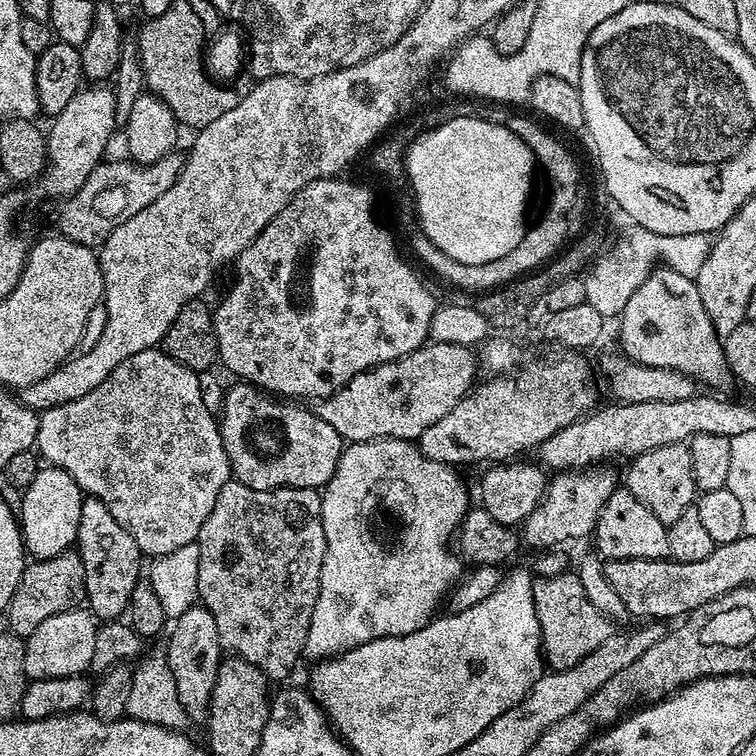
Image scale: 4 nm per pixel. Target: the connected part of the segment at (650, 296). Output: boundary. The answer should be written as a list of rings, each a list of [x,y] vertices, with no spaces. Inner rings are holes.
[[[657,266],[652,273],[630,295],[630,300],[621,310],[618,317],[620,323],[620,344],[623,355],[629,360],[637,360],[646,366],[658,366],[678,370],[691,376],[701,385],[709,384],[709,389],[724,390],[728,383],[733,383],[734,377],[726,362],[726,354],[722,337],[714,330],[710,322],[710,314],[706,314],[706,306],[702,306],[702,294],[698,294],[695,279],[683,277],[675,270],[665,266]]]

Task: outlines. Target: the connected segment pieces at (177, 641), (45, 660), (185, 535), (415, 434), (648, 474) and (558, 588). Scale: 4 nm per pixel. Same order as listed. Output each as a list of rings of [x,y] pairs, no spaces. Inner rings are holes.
[[[203,606],[186,610],[178,619],[171,621],[166,655],[170,674],[174,674],[174,686],[178,686],[178,698],[185,713],[203,721],[208,714],[210,694],[214,690],[214,678],[218,676],[218,666],[222,659],[222,649],[218,638],[218,626],[214,626],[214,614]]]
[[[80,606],[54,614],[54,618],[46,618],[46,622],[42,622],[42,626],[35,628],[24,640],[24,673],[29,680],[66,678],[87,673],[94,658],[97,627],[96,617]]]
[[[159,347],[147,348],[126,358],[126,362],[122,362],[118,366],[118,370],[110,373],[106,382],[94,386],[94,390],[90,390],[90,394],[82,394],[82,398],[74,398],[74,402],[66,402],[62,406],[54,406],[39,413],[40,421],[38,422],[35,451],[44,460],[48,459],[45,461],[51,467],[66,470],[66,474],[70,474],[70,478],[74,478],[74,482],[78,482],[81,492],[93,500],[101,500],[110,510],[110,514],[114,514],[114,518],[118,518],[118,522],[122,522],[122,526],[126,530],[130,530],[134,542],[138,542],[141,553],[148,558],[165,556],[170,554],[170,550],[178,550],[178,546],[195,544],[196,539],[200,537],[202,522],[206,522],[206,518],[210,518],[210,510],[214,510],[218,490],[222,490],[222,486],[232,476],[232,467],[226,458],[226,446],[222,446],[220,426],[213,409],[211,412],[207,402],[204,401],[204,388],[200,385],[200,380],[201,377],[197,373],[182,366],[182,362],[174,362],[174,358],[170,358]]]
[[[425,343],[423,348],[402,358],[359,372],[346,386],[319,401],[318,414],[322,422],[330,422],[330,426],[338,430],[344,442],[357,444],[387,436],[419,441],[422,430],[450,414],[477,383],[478,356],[472,352],[475,351],[466,344]]]
[[[687,443],[658,446],[658,450],[646,450],[646,454],[635,457],[628,468],[628,484],[626,490],[642,502],[642,506],[650,506],[658,517],[658,522],[669,525],[678,522],[678,518],[686,509],[693,507],[698,495],[694,480],[694,462],[690,458]]]
[[[575,571],[544,576],[541,580],[539,577],[533,583],[532,593],[534,610],[538,614],[542,656],[549,669],[573,668],[586,658],[586,654],[598,650],[606,638],[614,635],[613,621],[603,616],[598,606],[586,598],[586,590],[582,590],[582,582]]]

